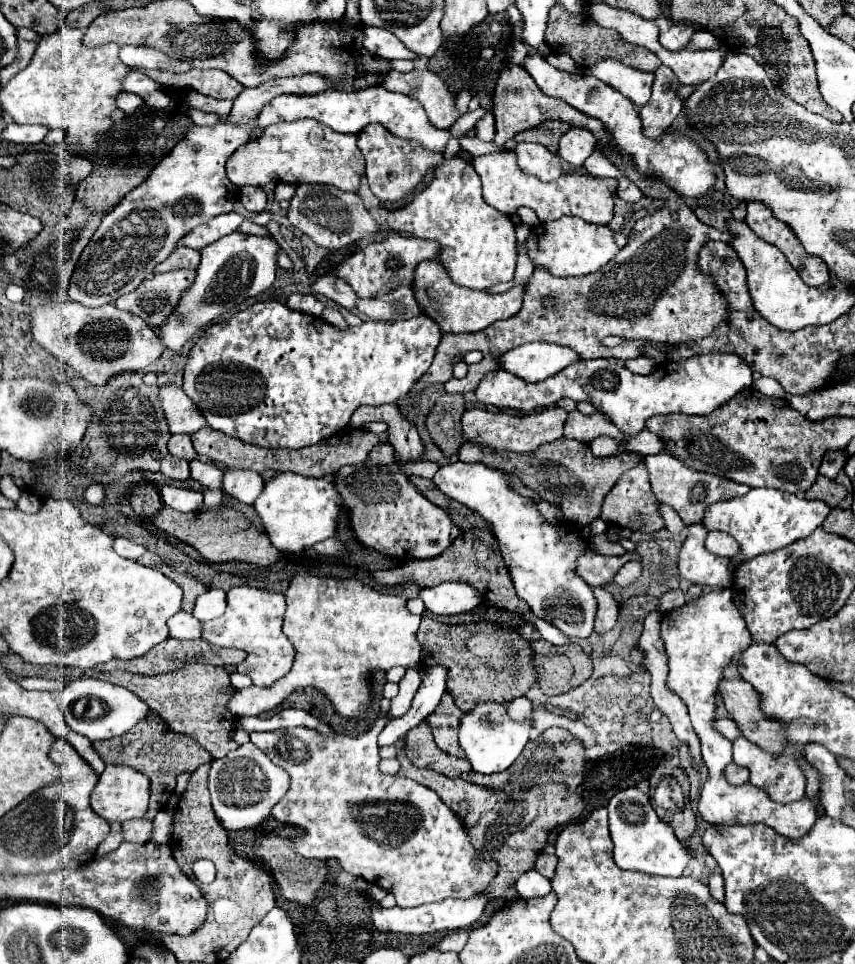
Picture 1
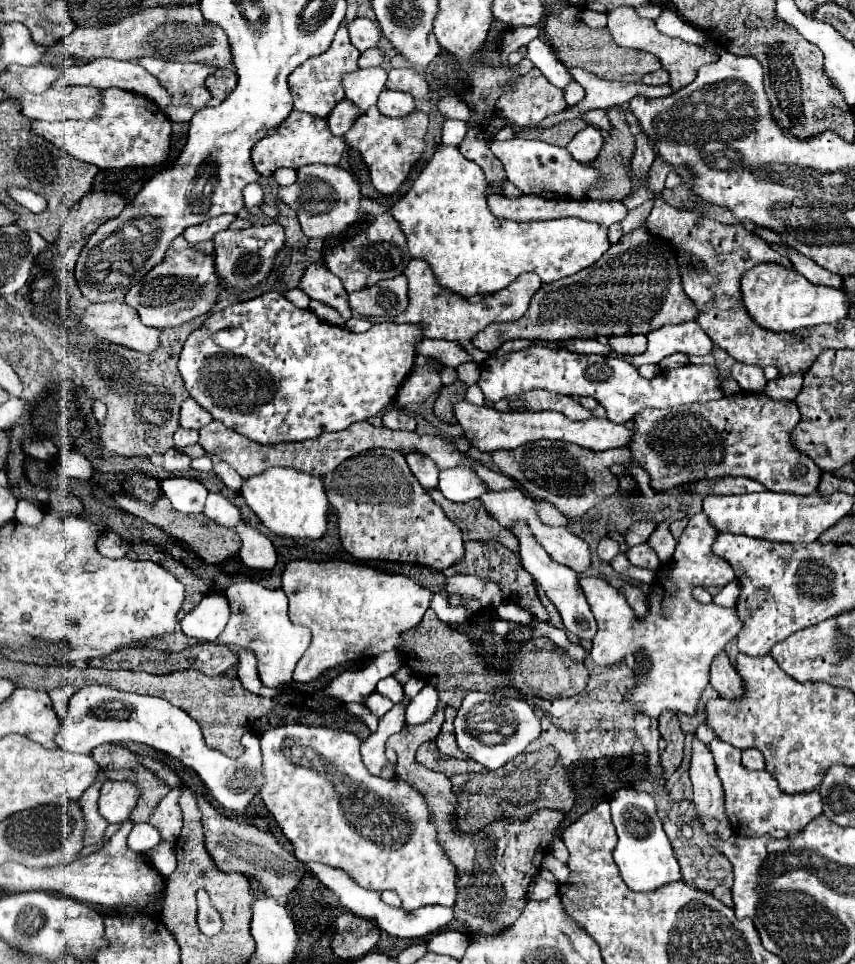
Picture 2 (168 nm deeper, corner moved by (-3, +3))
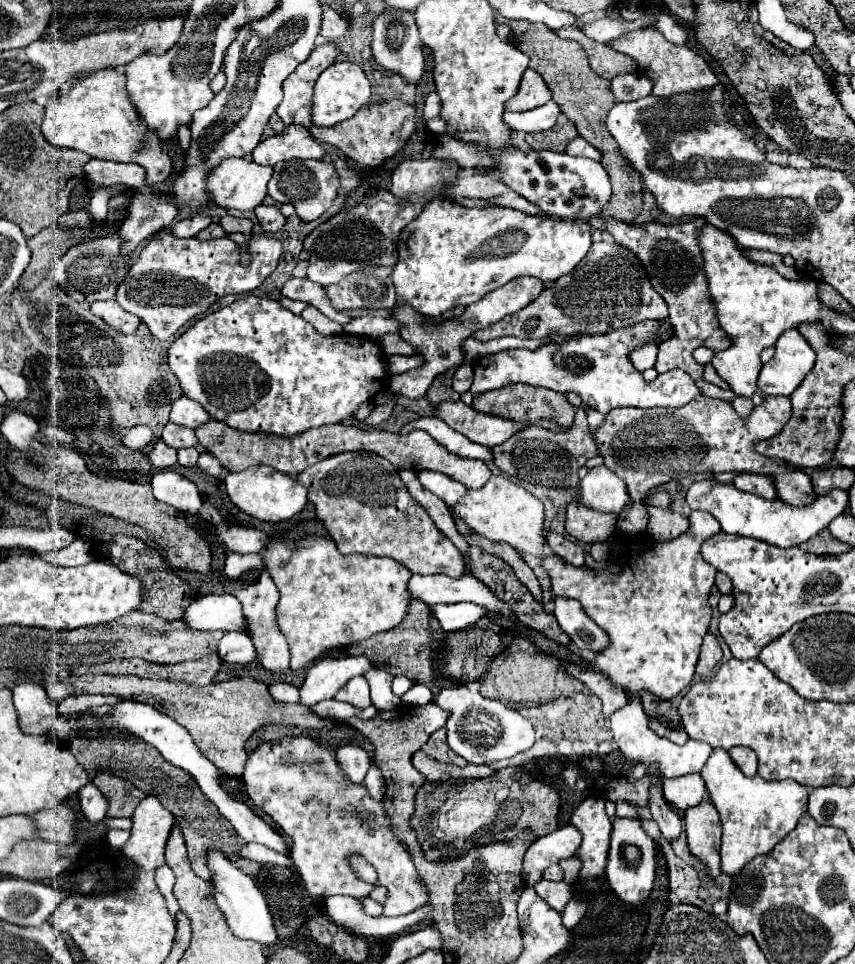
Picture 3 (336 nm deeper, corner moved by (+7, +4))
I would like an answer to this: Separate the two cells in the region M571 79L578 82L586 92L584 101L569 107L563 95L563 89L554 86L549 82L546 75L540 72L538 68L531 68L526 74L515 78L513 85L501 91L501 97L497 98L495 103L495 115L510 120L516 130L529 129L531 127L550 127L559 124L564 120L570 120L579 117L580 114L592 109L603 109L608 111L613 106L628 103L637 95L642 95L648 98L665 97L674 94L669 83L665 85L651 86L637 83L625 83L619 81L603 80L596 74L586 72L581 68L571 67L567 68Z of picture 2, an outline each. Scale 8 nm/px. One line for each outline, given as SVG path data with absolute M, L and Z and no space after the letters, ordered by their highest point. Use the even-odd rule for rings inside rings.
M531 68L526 74L515 78L513 85L501 91L501 97L495 103L495 115L510 120L516 130L529 129L543 122L545 118L559 115L560 112L570 109L565 101L563 89L549 82L546 75L538 68Z
M567 68L571 79L578 82L586 92L584 101L572 106L565 112L560 112L559 115L548 117L543 122L537 124L537 127L550 127L559 124L564 120L570 120L579 117L580 114L592 109L603 109L608 111L613 106L628 103L637 95L642 95L648 98L665 97L674 94L669 83L665 85L651 86L637 83L625 83L619 81L603 80L596 74L586 72L581 68Z

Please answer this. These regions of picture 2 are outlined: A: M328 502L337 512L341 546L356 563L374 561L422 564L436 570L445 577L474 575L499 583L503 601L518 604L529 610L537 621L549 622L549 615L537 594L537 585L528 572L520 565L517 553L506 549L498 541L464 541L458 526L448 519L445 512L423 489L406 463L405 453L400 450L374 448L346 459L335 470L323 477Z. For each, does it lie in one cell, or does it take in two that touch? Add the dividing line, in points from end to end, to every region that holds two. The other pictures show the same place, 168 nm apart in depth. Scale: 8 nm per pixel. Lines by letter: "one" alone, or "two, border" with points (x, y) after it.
A: two, border (465, 541), (461, 559), (441, 572)

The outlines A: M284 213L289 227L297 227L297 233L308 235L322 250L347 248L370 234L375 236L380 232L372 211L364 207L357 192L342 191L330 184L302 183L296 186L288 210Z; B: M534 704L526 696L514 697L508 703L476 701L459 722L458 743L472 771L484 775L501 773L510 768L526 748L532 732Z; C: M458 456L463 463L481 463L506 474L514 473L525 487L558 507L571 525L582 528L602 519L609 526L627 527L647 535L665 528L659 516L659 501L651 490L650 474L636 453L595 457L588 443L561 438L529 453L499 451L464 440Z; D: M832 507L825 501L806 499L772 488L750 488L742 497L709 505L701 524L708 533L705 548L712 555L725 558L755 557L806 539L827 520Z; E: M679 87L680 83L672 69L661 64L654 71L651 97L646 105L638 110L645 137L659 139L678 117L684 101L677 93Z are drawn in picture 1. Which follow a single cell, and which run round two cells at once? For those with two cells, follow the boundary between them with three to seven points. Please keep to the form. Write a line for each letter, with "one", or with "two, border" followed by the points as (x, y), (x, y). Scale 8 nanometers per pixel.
A: one
B: two, border (508, 703), (507, 711), (513, 719), (531, 720)
C: two, border (641, 463), (626, 470), (616, 480), (603, 497), (598, 518)
D: two, border (708, 531), (723, 530), (730, 534), (738, 542), (741, 554)
E: one

